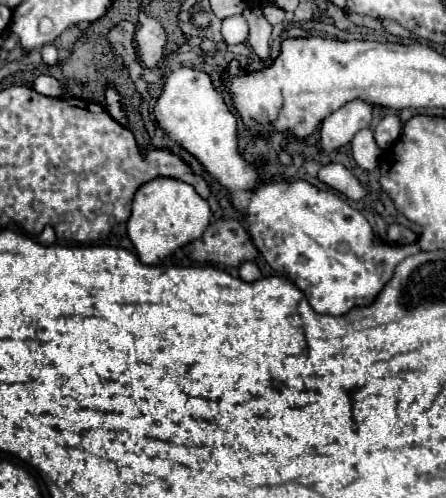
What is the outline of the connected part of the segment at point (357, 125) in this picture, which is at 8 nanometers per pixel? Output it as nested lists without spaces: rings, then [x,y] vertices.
[[[362,99],[350,101],[330,117],[322,121],[320,127],[320,147],[324,153],[340,149],[352,141],[352,137],[368,127],[372,121],[372,107]]]

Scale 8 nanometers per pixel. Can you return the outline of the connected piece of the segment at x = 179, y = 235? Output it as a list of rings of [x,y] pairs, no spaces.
[[[152,179],[144,183],[132,203],[132,215],[128,219],[128,237],[140,257],[142,263],[154,265],[168,257],[178,247],[200,239],[204,229],[210,223],[210,207],[208,203],[194,191],[192,185],[180,179]]]

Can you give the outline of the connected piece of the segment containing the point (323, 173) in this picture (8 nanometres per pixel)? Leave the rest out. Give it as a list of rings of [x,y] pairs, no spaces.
[[[328,163],[318,171],[318,179],[322,183],[326,183],[328,187],[336,189],[338,193],[342,193],[348,199],[362,199],[366,195],[364,187],[358,183],[358,179],[340,163]]]

